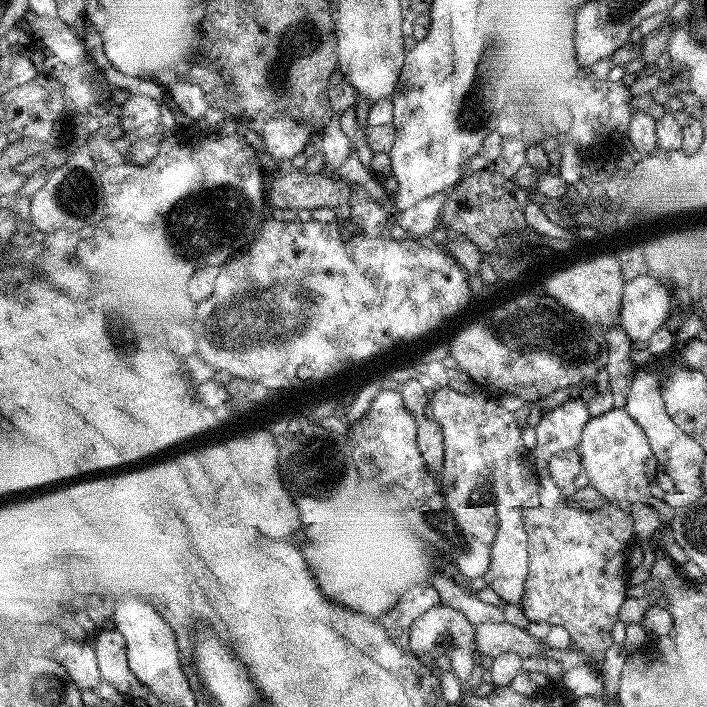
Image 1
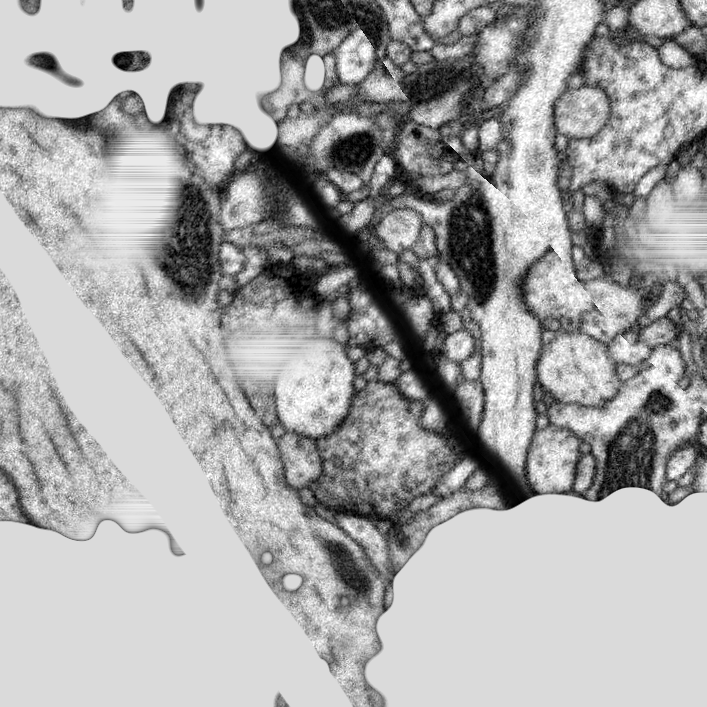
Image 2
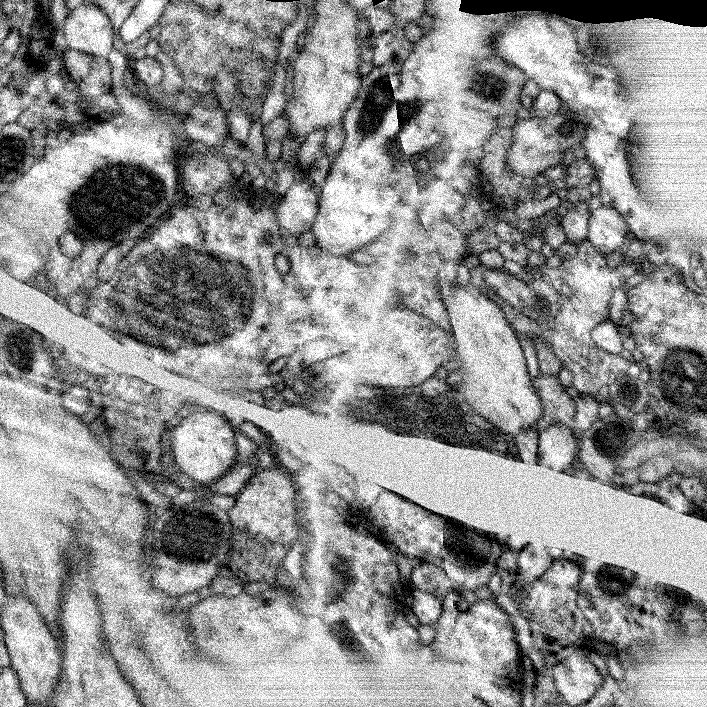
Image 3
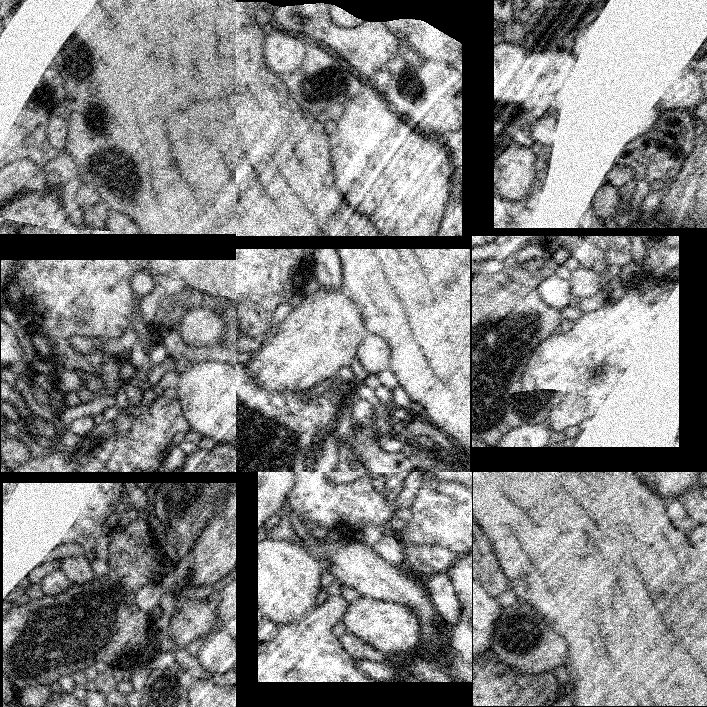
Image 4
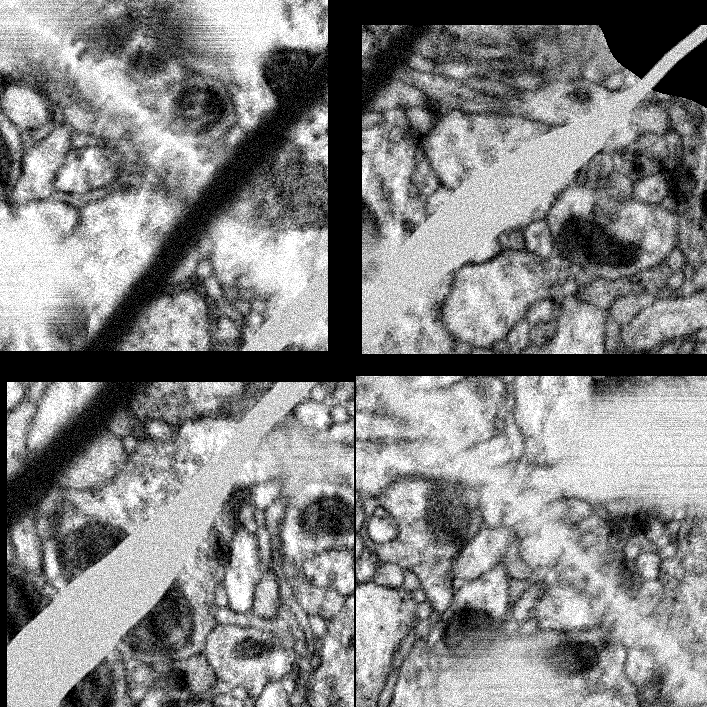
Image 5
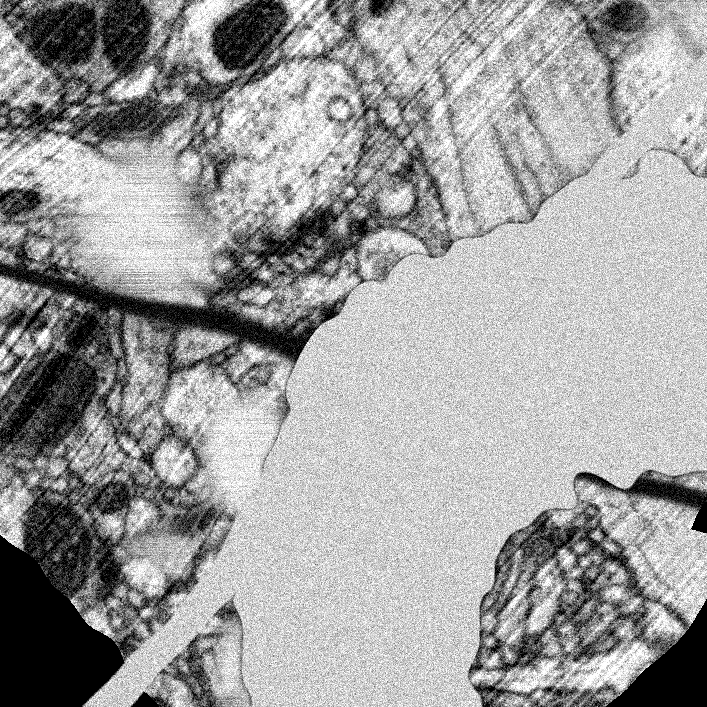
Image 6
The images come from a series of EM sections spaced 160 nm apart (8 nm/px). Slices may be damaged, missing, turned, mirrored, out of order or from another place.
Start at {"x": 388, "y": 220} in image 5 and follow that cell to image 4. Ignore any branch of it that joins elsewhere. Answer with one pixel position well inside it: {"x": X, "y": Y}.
{"x": 74, "y": 279}

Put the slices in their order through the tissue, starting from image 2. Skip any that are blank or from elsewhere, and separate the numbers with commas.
2, 4, 6, 1, 3, 5

